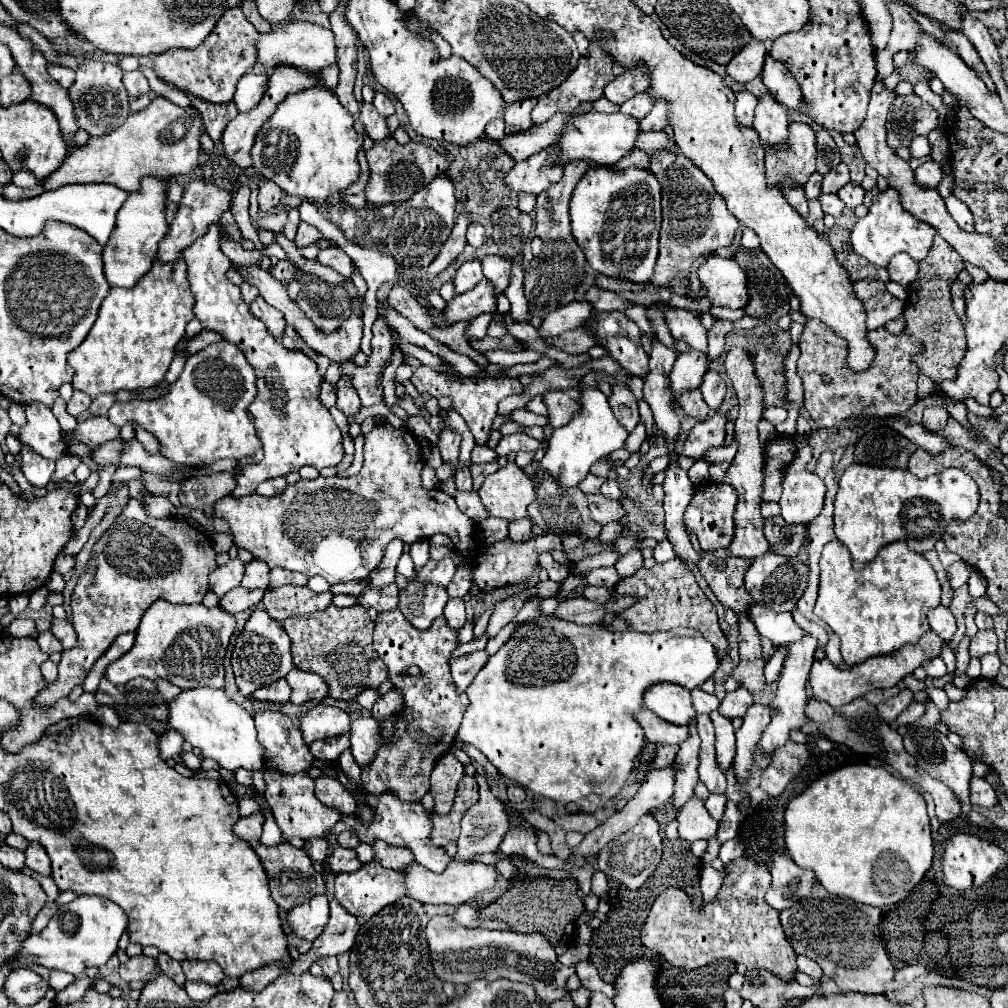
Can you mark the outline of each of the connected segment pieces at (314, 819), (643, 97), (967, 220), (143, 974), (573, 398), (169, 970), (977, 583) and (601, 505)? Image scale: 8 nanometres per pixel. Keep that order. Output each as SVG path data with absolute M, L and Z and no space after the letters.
M275 770L263 772L267 782L267 792L263 794L267 798L267 804L273 808L275 820L285 836L297 836L297 838L311 838L311 836L325 836L339 820L339 812L335 808L327 808L315 798L313 792L313 780L307 774L295 774L287 776Z
M643 92L643 94L637 94L637 96L633 96L631 100L627 100L619 110L621 110L623 114L627 114L627 116L635 116L635 120L641 122L641 120L649 114L651 108L653 108L651 96L649 96L647 92Z
M953 194L945 198L945 204L947 204L947 210L953 216L953 220L959 224L959 228L963 228L965 232L973 232L973 216L971 216L969 208L961 200L957 200Z
M135 956L129 958L125 964L121 964L119 974L125 982L133 982L133 980L145 980L145 978L153 978L155 974L155 958L147 958L147 956Z
M569 388L569 390L547 390L541 394L543 402L549 408L549 420L555 428L565 426L571 416L579 410L579 396L581 388Z
M159 954L157 962L159 962L163 974L167 974L171 980L175 980L175 984L179 984L179 986L185 984L185 974L183 974L181 964L177 960L171 960L167 954Z
M972 570L967 584L973 598L979 598L986 594L987 580L979 571Z
M591 494L587 496L587 500L589 500L591 518L599 524L605 524L609 520L619 520L625 516L621 500L607 500L603 494Z

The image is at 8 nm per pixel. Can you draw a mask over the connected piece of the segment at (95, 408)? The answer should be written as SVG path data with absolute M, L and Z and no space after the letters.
M103 394L103 396L97 396L93 402L91 402L91 408L89 408L89 414L93 416L105 416L107 410L117 402L115 394Z

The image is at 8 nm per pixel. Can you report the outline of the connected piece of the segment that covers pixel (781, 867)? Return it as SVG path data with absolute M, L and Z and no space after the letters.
M777 854L773 858L771 876L773 876L773 882L765 894L765 902L779 912L791 908L797 900L807 898L815 882L815 874L811 870L799 868L785 854Z

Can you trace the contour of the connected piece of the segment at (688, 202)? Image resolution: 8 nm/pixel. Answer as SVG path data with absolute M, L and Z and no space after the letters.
M659 150L651 156L649 170L657 176L663 196L663 226L659 240L659 258L651 282L659 288L671 288L679 296L691 298L689 270L691 264L711 250L731 246L731 240L739 228L739 220L727 210L725 200L715 192L711 180L687 160L681 152Z

